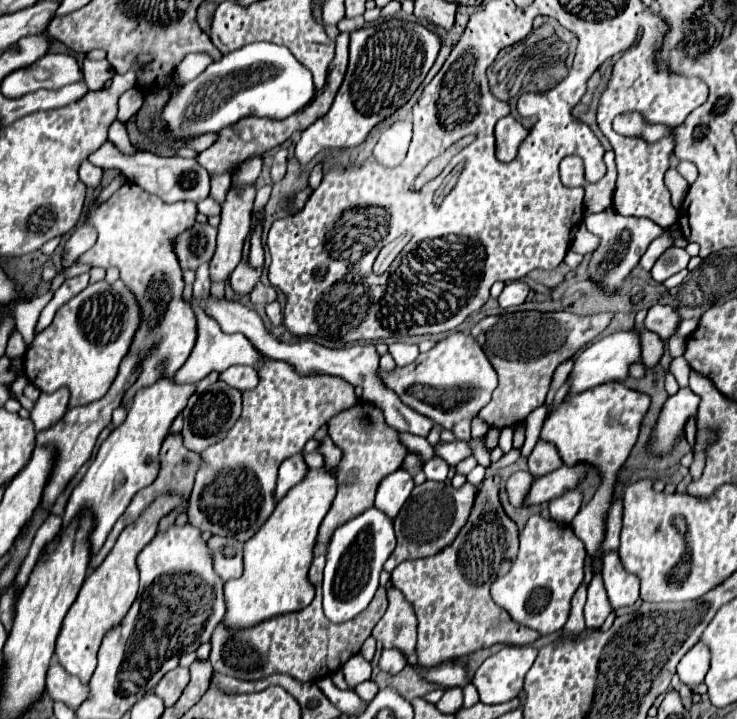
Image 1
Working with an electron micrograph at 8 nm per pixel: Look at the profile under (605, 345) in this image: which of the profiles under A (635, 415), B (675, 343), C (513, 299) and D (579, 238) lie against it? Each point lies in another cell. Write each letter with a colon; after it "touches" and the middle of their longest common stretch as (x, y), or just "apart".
A: touches (595, 385)
B: apart
C: apart
D: apart

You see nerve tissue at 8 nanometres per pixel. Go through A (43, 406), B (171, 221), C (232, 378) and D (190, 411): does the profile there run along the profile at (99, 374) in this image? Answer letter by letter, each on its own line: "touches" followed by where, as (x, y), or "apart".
A: touches (57, 390)
B: touches (138, 312)
C: apart
D: apart

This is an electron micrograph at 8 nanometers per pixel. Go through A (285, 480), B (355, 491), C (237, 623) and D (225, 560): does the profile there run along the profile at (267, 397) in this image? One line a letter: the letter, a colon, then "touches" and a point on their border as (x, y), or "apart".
A: touches (278, 472)
B: touches (343, 411)
C: touches (263, 524)
D: touches (230, 536)

